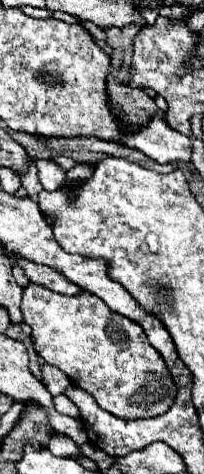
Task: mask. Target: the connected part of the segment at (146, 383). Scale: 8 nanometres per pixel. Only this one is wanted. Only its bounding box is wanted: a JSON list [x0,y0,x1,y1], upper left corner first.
[21,283,177,419]

